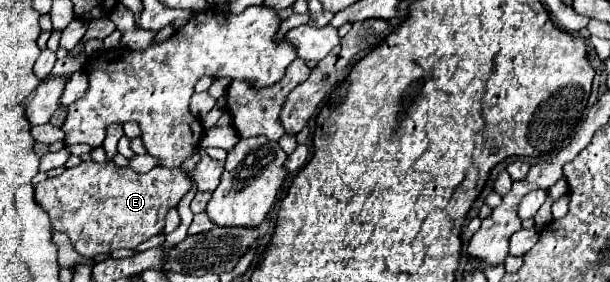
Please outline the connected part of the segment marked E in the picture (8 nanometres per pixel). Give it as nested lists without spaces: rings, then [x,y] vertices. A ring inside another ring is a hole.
[[[89,160],[37,184],[35,200],[49,214],[51,228],[65,232],[81,256],[93,258],[119,248],[137,248],[151,236],[163,232],[167,212],[175,208],[189,190],[191,180],[181,168],[155,166],[139,174],[115,162],[97,164]]]

